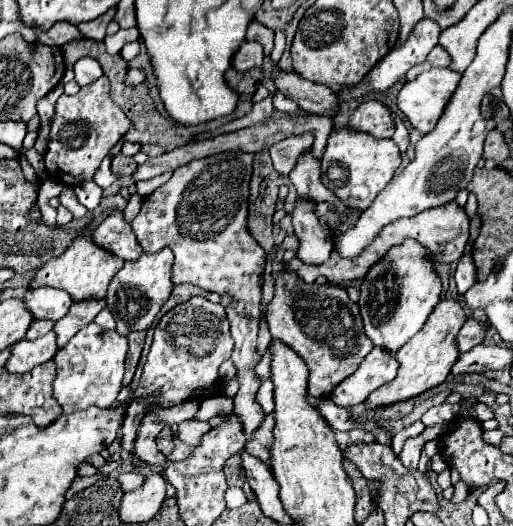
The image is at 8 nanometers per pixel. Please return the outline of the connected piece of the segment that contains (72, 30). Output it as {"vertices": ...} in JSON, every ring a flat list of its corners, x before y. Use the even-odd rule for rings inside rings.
{"vertices":[[58,21,48,31,44,31,40,27,34,27,34,33,36,33,36,41,38,43,42,43,42,45,56,45,56,47,62,47,64,43,82,37,78,33,78,29,72,23,68,23,68,21]]}

